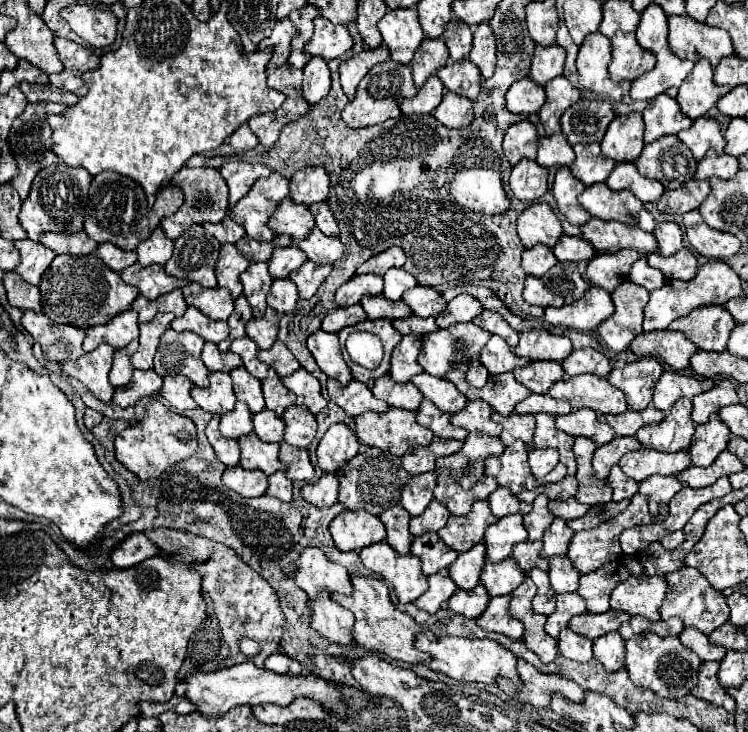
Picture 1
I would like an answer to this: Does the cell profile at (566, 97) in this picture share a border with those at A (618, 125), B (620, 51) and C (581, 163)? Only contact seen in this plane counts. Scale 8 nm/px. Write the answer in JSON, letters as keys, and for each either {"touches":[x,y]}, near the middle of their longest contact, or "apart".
{"A":"apart","B":"apart","C":"apart"}

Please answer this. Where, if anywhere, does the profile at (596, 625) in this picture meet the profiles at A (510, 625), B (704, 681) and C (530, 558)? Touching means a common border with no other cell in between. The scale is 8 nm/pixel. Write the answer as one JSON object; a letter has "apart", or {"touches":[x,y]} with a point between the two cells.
{"A":"apart","B":"apart","C":"apart"}

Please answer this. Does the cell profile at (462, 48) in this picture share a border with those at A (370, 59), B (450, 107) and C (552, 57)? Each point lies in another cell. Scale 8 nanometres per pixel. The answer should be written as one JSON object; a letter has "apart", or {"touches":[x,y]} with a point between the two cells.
{"A":"apart","B":"apart","C":"apart"}

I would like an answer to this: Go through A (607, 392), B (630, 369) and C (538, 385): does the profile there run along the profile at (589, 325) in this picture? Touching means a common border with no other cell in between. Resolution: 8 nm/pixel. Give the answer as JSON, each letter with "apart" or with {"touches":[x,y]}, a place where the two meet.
{"A":"apart","B":"apart","C":"apart"}

